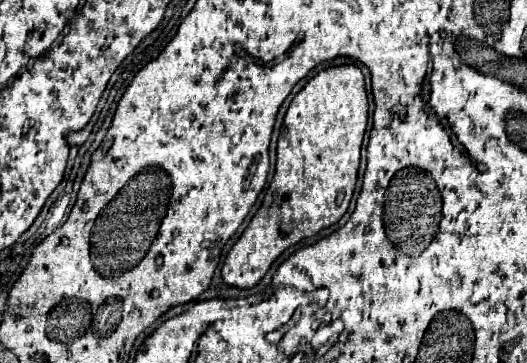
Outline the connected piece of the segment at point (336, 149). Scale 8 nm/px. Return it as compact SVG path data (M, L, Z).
M354 64L322 70L294 96L284 120L286 136L278 140L276 174L260 210L224 260L222 282L226 286L256 286L284 250L344 216L358 180L366 120L368 96L364 76Z

